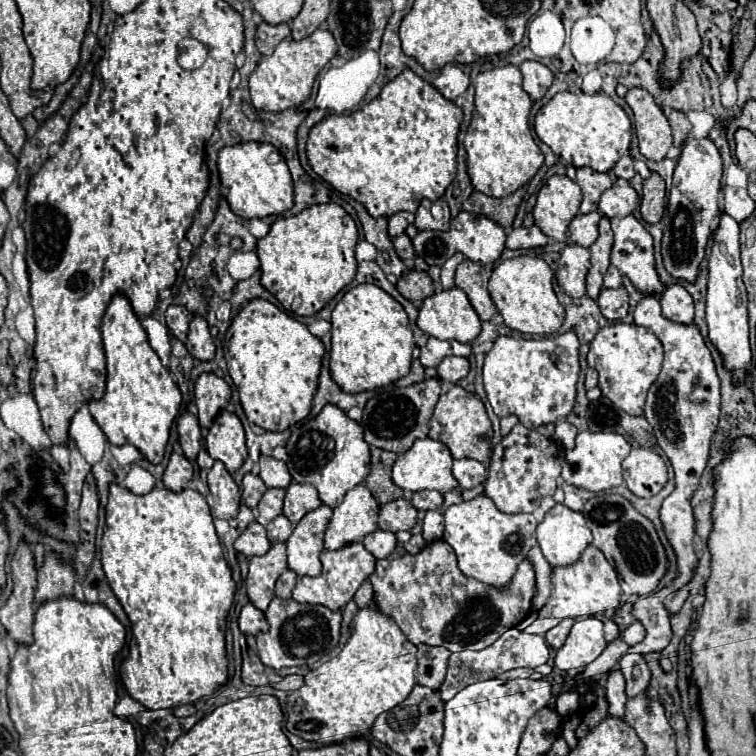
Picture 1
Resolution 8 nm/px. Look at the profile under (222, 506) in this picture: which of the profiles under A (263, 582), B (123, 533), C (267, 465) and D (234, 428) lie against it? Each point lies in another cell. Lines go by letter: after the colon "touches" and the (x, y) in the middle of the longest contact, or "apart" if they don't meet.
A: apart
B: touches (209, 507)
C: apart
D: touches (224, 466)

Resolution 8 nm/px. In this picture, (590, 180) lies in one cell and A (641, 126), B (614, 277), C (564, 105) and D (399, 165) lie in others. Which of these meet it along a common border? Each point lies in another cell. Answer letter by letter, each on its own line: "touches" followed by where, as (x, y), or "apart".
A: apart
B: apart
C: touches (592, 169)
D: apart

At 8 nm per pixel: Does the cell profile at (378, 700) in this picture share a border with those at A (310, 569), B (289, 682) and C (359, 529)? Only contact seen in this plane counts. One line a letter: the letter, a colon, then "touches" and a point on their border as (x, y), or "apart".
A: apart
B: touches (298, 687)
C: apart

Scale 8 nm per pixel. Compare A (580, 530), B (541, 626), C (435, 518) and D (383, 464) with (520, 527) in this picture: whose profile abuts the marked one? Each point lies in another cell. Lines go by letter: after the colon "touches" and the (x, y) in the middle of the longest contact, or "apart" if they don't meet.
A: touches (534, 532)
B: apart
C: touches (443, 526)
D: apart

